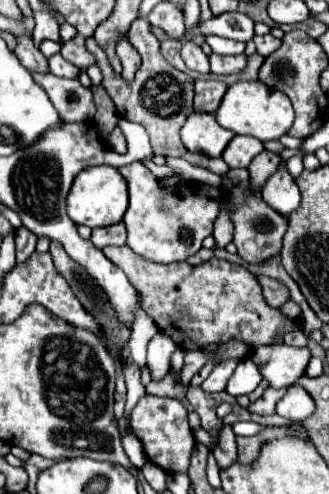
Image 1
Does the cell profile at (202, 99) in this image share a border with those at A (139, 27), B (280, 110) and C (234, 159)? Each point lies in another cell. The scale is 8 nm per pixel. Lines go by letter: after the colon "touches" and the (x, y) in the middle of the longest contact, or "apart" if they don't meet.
A: touches (194, 95)
B: touches (221, 100)
C: apart

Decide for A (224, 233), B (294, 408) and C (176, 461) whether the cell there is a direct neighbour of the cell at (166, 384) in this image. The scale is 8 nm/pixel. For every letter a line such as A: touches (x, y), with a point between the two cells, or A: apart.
A: apart
B: apart
C: touches (163, 397)

